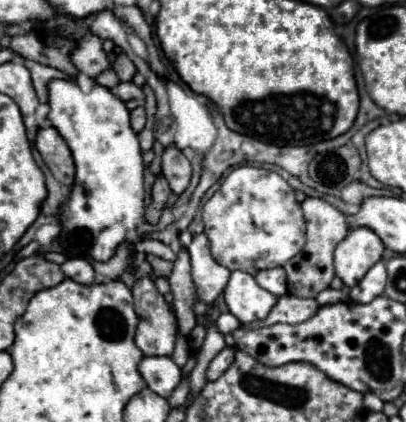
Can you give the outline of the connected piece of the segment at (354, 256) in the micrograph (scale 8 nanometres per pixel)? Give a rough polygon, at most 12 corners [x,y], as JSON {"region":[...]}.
{"region":[[370,228],[350,230],[334,252],[336,276],[356,286],[382,258]]}

